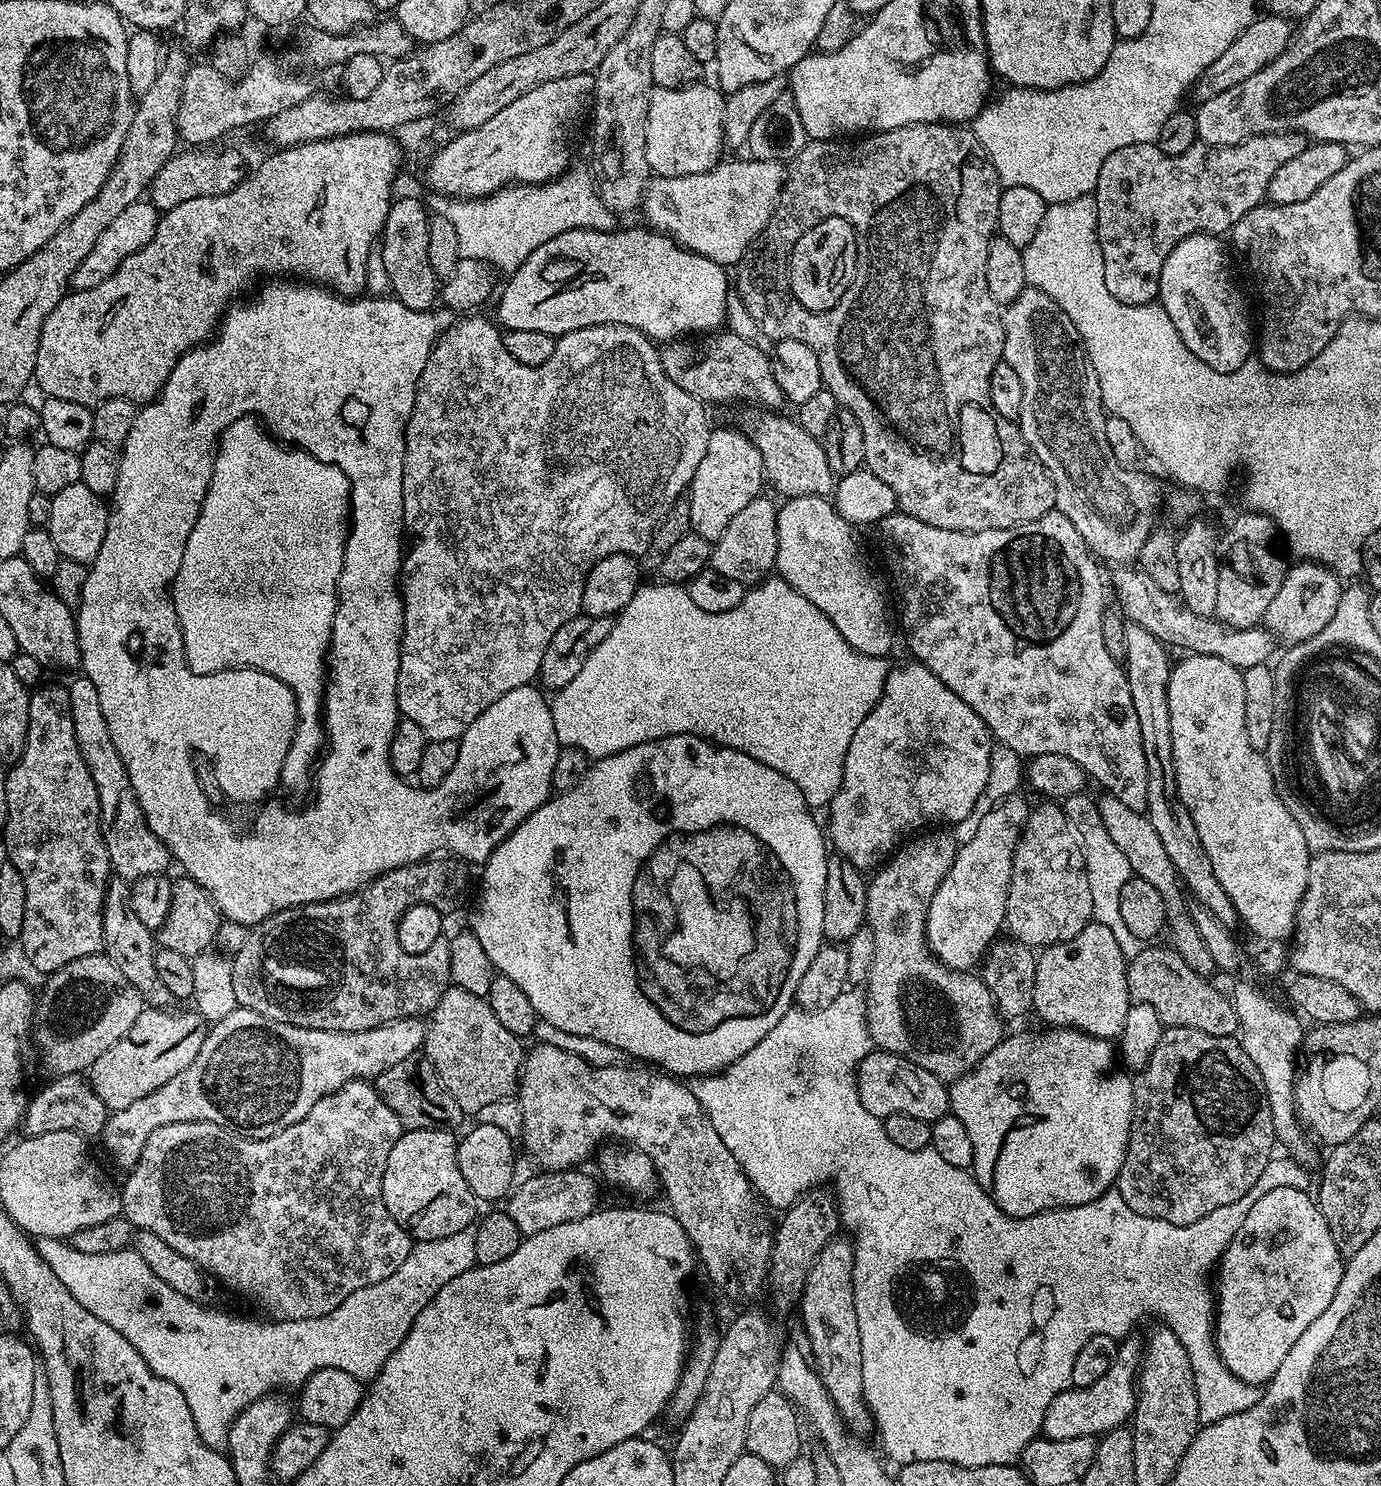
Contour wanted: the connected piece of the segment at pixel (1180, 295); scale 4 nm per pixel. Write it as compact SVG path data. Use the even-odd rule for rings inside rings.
M1195 232L1182 238L1170 250L1160 275L1158 303L1170 314L1182 342L1190 346L1206 366L1219 372L1233 372L1254 352L1254 324L1248 317L1248 304L1232 277L1228 256L1219 235Z

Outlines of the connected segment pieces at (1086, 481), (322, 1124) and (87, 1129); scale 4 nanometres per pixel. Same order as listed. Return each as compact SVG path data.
M1031 286L1024 288L1022 294L1018 294L1018 298L1014 298L1014 302L1003 309L1002 319L1004 322L1004 355L1002 359L1010 366L1014 366L1014 370L1018 370L1018 379L1022 382L1022 414L1018 421L1020 432L1034 450L1036 457L1042 462L1042 466L1046 466L1046 470L1054 482L1054 490L1056 491L1055 511L1066 518L1070 518L1070 522L1074 522L1074 530L1078 530L1078 534L1082 534L1082 538L1088 543L1088 551L1099 557L1101 561L1135 561L1139 557L1146 538L1154 530L1155 524L1152 523L1156 520L1156 507L1160 504L1160 484L1154 477L1147 476L1144 472L1132 472L1136 470L1119 464L1109 452L1106 430L1104 429L1106 413L1103 409L1102 390L1098 386L1098 374L1092 363L1088 361L1088 353L1084 351L1084 346L1080 343L1078 330L1070 322L1068 315L1058 306L1058 302L1054 302L1054 298L1050 298L1050 294Z
M367 1080L346 1082L338 1090L314 1102L314 1110L310 1110L302 1122L294 1122L294 1126L286 1126L286 1130L261 1140L239 1135L209 1120L174 1122L154 1130L154 1134L146 1138L146 1146L142 1146L138 1162L125 1175L128 1177L122 1183L120 1193L122 1215L132 1223L133 1229L158 1234L166 1246L174 1246L178 1254L186 1254L186 1258L195 1260L209 1277L217 1276L226 1287L253 1296L272 1315L269 1317L273 1321L322 1318L322 1314L330 1314L334 1306L350 1298L354 1290L362 1290L362 1286L374 1286L374 1282L390 1278L390 1274L406 1262L406 1254L410 1254L414 1243L412 1237L398 1226L398 1222L394 1222L394 1218L390 1218L390 1210L386 1210L386 1202L382 1202L382 1174L386 1174L386 1158L390 1158L390 1150L394 1150L394 1142L398 1142L401 1134L398 1114L394 1114L394 1110L390 1110L390 1106L386 1106L376 1093L375 1083Z
M75 1072L65 1076L57 1076L49 1079L49 1084L41 1092L31 1093L28 1105L24 1107L24 1118L22 1121L22 1132L25 1137L41 1136L42 1134L58 1134L59 1132L79 1132L85 1138L99 1137L104 1131L106 1122L110 1115L110 1110L94 1094L92 1083L88 1080L87 1075Z

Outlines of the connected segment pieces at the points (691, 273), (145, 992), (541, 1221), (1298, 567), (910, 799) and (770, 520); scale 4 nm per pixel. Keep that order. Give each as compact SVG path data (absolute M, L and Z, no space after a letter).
M647 226L641 228L624 228L609 232L598 232L594 229L574 229L572 232L558 234L542 246L538 246L528 257L521 259L519 268L507 277L508 285L496 304L496 316L499 327L504 330L534 330L542 334L550 334L557 338L565 336L568 332L582 330L586 326L598 326L599 324L625 324L636 328L644 336L653 342L672 342L677 338L688 338L695 332L708 332L712 334L725 323L728 314L728 297L730 295L730 276L726 273L725 265L718 262L710 262L708 258L702 258L682 245L677 244L670 236L663 232L657 232Z
M112 878L108 881L102 910L102 938L104 939L102 952L110 958L110 962L114 962L114 966L118 966L118 971L128 979L130 986L134 986L134 990L142 994L147 1007L171 1009L174 997L170 994L170 990L166 990L162 978L158 978L158 970L154 970L158 940L153 929L145 926L135 916L134 906L130 906L131 889L131 883L127 880Z
M566 1168L563 1172L540 1170L537 1171L537 1176L524 1181L521 1179L513 1187L506 1200L506 1211L510 1218L514 1218L514 1226L518 1226L521 1237L542 1234L542 1230L550 1230L550 1226L562 1226L562 1222L574 1222L597 1211L601 1203L599 1202L601 1181L595 1175L592 1177L590 1173L580 1171L584 1170L576 1168Z
M1300 560L1289 567L1282 578L1282 586L1278 586L1278 594L1274 594L1269 608L1262 621L1263 627L1272 633L1281 645L1291 646L1312 638L1334 618L1334 610L1338 610L1340 593L1342 591L1341 577L1331 568L1318 564L1315 560Z
M919 662L911 663L904 664L901 668L893 667L889 671L888 679L884 681L884 692L880 695L880 700L873 706L872 712L866 714L866 718L862 718L862 726L858 726L858 730L854 730L854 738L850 738L850 746L846 750L844 777L840 783L840 790L834 794L831 804L826 809L826 815L828 815L826 836L831 847L839 855L845 856L850 862L854 862L854 866L861 870L869 870L868 868L872 867L875 869L885 858L891 857L905 837L917 830L924 830L935 825L932 824L935 820L945 820L948 826L954 826L960 820L973 815L977 811L976 803L981 803L986 790L986 782L990 776L994 741L991 732L982 722L982 718L978 718L978 714L974 714L974 710L970 710L970 706L966 706L966 702L962 702L962 698L958 698L958 694L954 694L954 690L950 690L950 686L943 684L926 665Z
M761 494L749 502L746 507L730 521L730 526L722 530L722 534L714 541L710 566L718 574L726 574L726 578L734 578L734 582L742 582L746 586L755 586L775 569L778 554L778 522L777 505L771 504Z

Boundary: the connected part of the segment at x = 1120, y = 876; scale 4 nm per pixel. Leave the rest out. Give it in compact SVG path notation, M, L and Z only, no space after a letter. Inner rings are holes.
M1087 791L1074 794L1062 802L1066 818L1074 826L1076 835L1080 838L1080 845L1084 848L1084 869L1086 878L1090 882L1090 902L1092 903L1092 920L1097 924L1106 926L1110 934L1114 934L1118 946L1122 946L1122 954L1126 958L1137 956L1146 947L1145 941L1139 940L1126 927L1126 921L1122 919L1122 886L1132 879L1134 873L1130 862L1126 862L1126 854L1118 850L1114 838L1106 832L1106 826L1102 826L1102 818L1096 809L1096 800L1088 797Z

